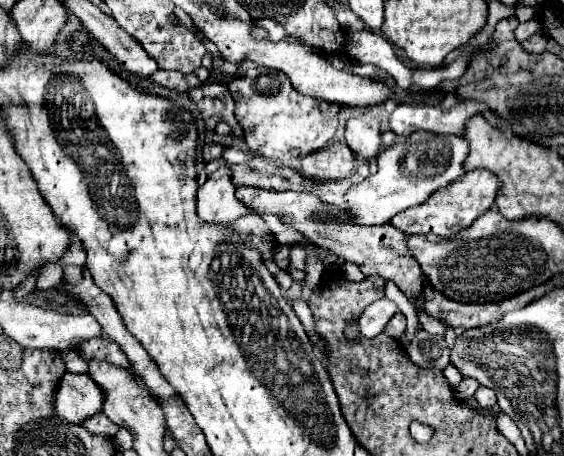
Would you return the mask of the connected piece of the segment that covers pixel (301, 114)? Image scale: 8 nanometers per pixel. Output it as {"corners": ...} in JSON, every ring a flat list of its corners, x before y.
{"corners":[[277,72,259,74,255,78,243,76,235,82,243,84,243,88,237,92,235,118,243,126,245,144,253,154,289,162,327,146,327,142,335,136,340,105,295,92,293,84,289,84,289,80]]}

